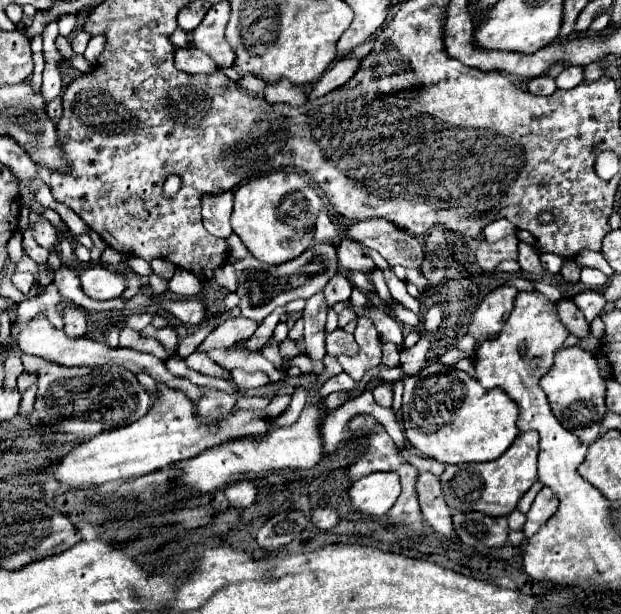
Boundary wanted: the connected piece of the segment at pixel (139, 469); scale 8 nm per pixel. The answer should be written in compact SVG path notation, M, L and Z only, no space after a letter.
M157 384L161 398L151 406L151 410L139 418L137 422L101 432L81 444L77 444L67 456L63 456L57 464L49 466L45 472L51 474L59 484L71 488L91 488L101 486L113 480L125 480L143 476L147 472L155 472L163 466L169 466L177 460L187 460L197 456L203 448L211 448L211 444L221 444L223 440L233 440L239 436L261 436L267 432L269 422L263 410L239 410L235 416L229 416L215 428L207 428L197 420L195 408L187 396L179 390L171 390L163 384Z

